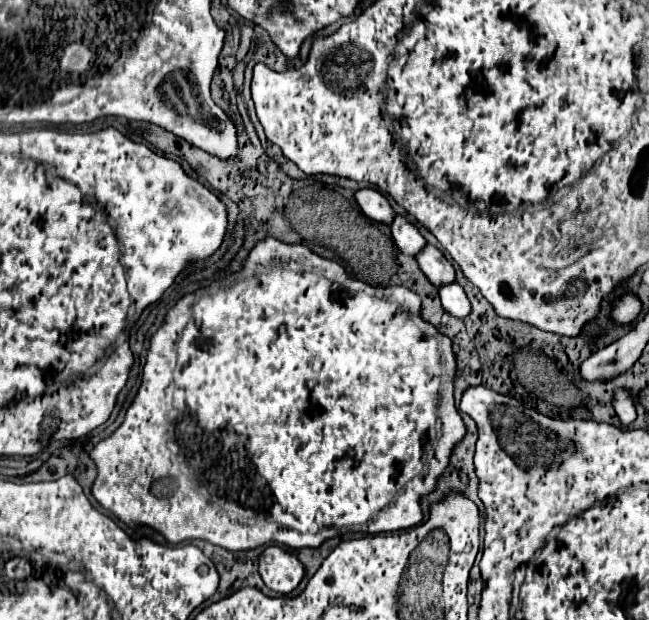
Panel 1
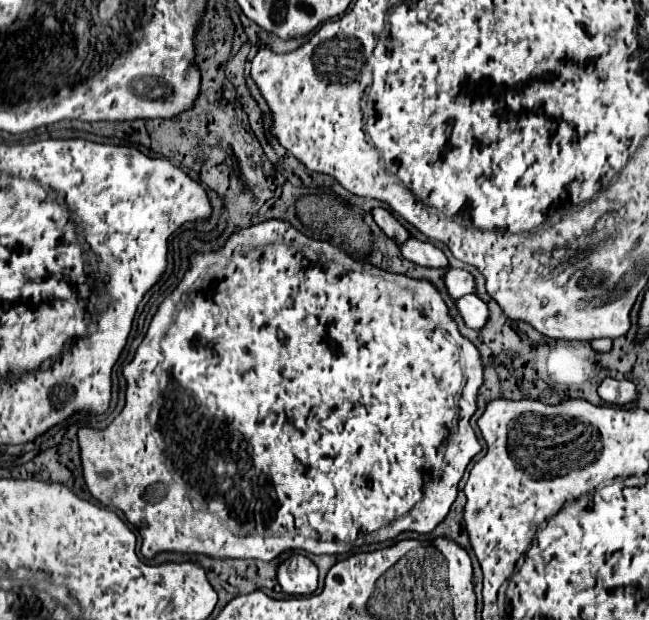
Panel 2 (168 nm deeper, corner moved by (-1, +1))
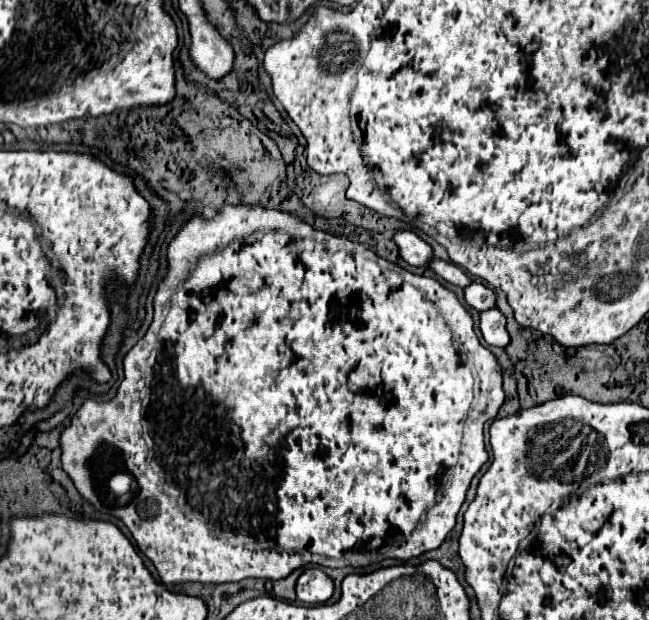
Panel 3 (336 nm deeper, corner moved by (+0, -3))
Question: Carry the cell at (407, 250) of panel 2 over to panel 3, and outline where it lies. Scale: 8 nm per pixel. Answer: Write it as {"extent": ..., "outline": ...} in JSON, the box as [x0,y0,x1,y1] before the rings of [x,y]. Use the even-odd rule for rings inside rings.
{"extent":[430,259,472,289],"outline":[[[434,259],[434,261],[430,263],[430,269],[432,269],[434,273],[438,273],[444,281],[448,281],[448,283],[452,283],[452,285],[458,285],[458,287],[462,287],[462,289],[472,283],[472,279],[470,279],[460,267],[456,267],[454,263],[446,263],[446,261]]]}

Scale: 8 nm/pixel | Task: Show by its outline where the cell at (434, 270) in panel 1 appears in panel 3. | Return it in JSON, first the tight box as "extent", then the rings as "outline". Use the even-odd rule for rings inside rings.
{"extent":[464,283,496,311],"outline":[[[472,283],[470,289],[464,289],[464,297],[466,297],[466,303],[476,311],[486,311],[496,307],[496,293],[484,287],[482,283]]]}

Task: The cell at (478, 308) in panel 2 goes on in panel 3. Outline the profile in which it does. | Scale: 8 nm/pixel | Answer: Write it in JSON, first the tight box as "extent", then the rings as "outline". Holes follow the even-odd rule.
{"extent":[480,309,510,347],"outline":[[[498,309],[482,311],[480,313],[480,331],[484,335],[484,341],[492,347],[508,347],[510,335],[506,329],[506,317]]]}

